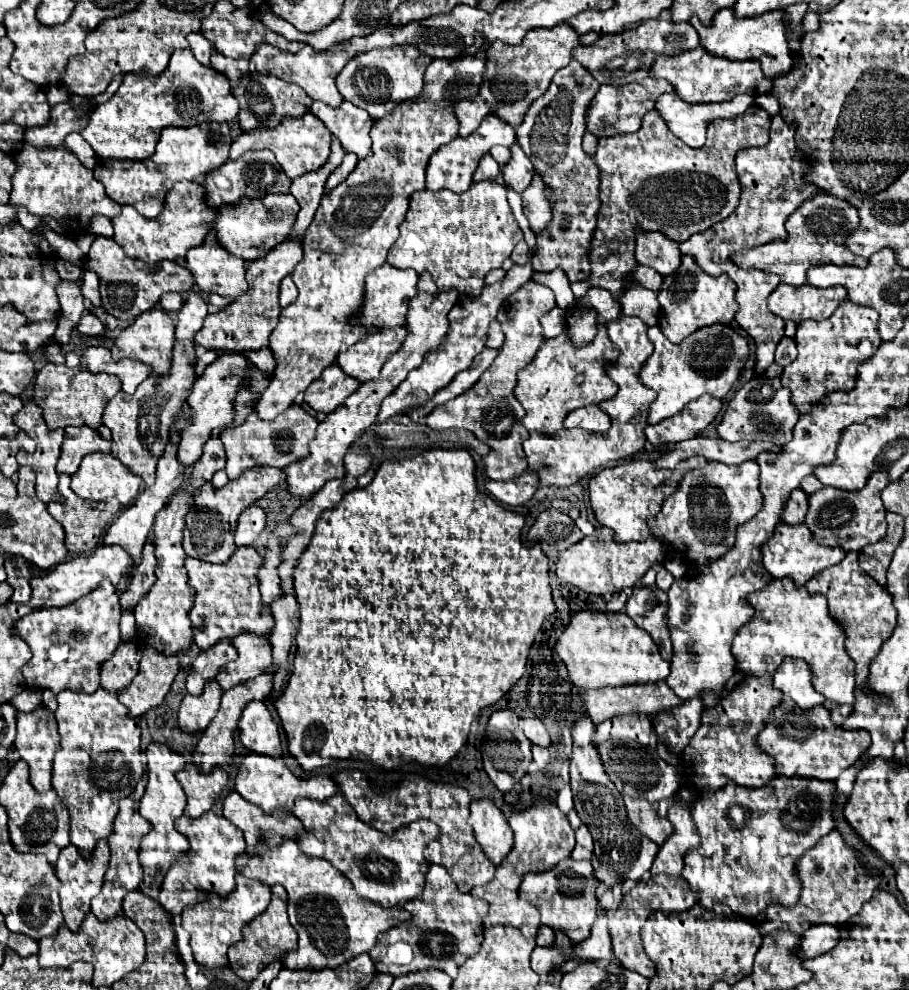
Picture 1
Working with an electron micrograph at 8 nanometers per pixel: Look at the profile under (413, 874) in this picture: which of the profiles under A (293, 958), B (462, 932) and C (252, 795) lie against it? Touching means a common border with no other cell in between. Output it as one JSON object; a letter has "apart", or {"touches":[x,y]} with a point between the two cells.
{"A":{"touches":[344,877]},"B":{"touches":[423,887]},"C":{"touches":[312,798]}}

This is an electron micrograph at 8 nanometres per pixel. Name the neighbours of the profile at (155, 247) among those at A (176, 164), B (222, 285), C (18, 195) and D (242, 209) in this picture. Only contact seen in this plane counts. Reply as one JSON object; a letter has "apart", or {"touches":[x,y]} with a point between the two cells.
{"A":{"touches":[163,201]},"B":{"touches":[198,245]},"C":{"touches":[118,214]},"D":{"touches":[213,220]}}

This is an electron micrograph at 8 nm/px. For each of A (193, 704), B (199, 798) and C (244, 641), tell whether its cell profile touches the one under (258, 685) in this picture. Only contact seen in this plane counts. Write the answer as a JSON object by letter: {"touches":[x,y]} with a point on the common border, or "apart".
{"A":{"touches":[215,713]},"B":{"touches":[206,771]},"C":{"touches":[248,678]}}

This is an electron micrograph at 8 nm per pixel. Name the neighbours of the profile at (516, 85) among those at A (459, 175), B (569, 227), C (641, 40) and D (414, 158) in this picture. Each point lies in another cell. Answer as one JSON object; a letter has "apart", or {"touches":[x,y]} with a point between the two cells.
{"A":{"touches":[483,119]},"B":{"touches":[542,94]},"C":{"touches":[572,50]},"D":{"touches":[467,97]}}

